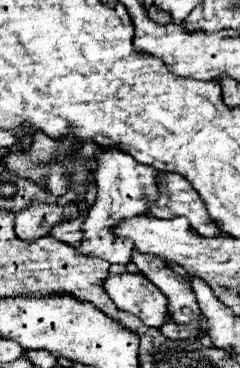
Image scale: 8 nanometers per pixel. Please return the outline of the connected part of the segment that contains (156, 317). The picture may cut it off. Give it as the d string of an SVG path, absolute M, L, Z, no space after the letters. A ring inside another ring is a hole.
M142 274L108 276L104 288L120 310L138 316L146 326L162 328L170 320L168 298Z

